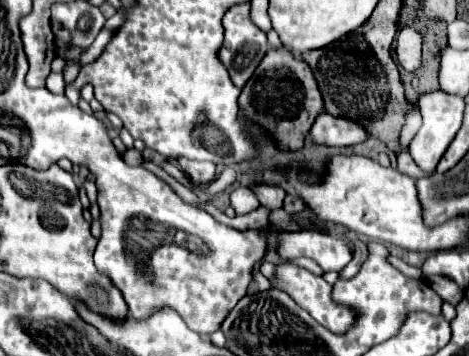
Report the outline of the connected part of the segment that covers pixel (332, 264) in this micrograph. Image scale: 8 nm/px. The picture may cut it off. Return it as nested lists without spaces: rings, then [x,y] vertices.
[[[315,230],[279,232],[277,254],[281,260],[291,260],[297,256],[313,258],[325,272],[341,272],[347,262],[353,260],[353,253],[345,239],[336,235],[319,234]]]

